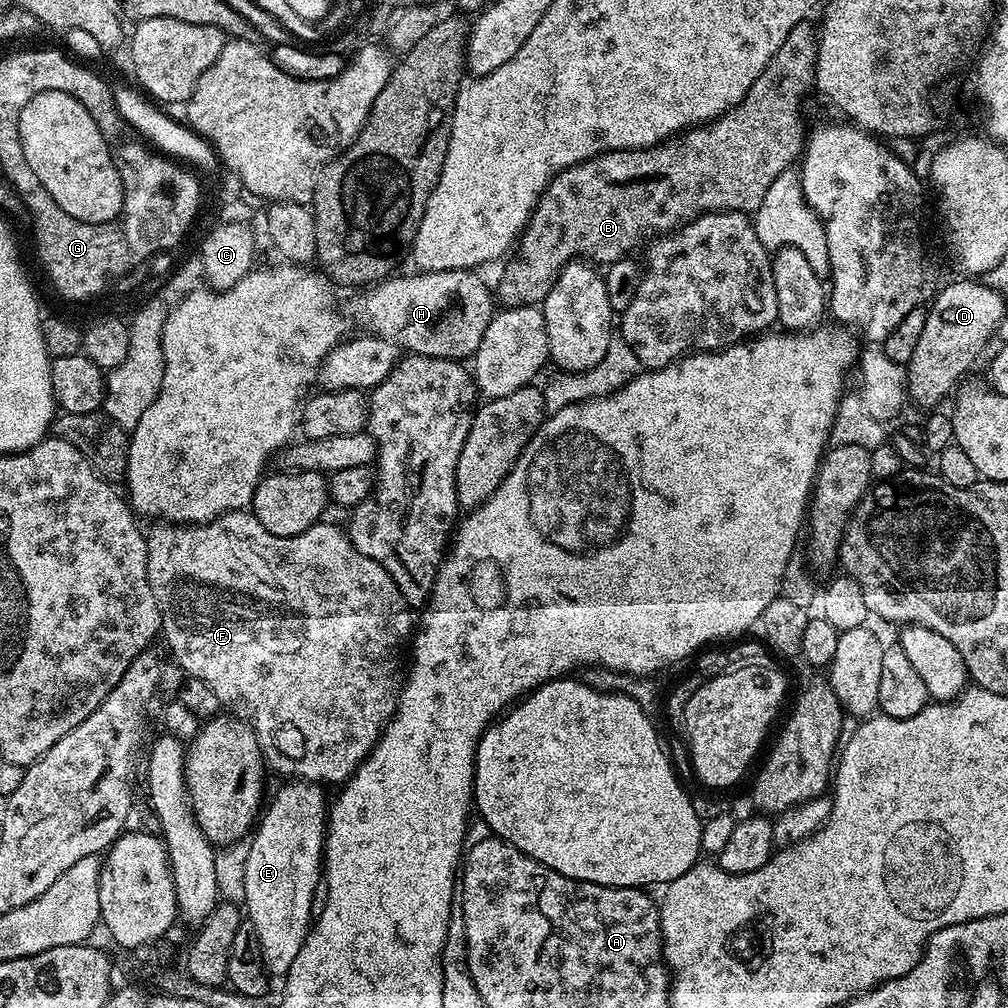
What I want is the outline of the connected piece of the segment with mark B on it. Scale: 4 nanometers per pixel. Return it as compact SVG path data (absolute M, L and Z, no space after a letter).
M808 22L799 24L786 34L786 42L778 46L778 54L770 58L766 70L754 78L754 86L750 86L744 97L717 120L687 128L679 136L669 136L664 143L655 144L652 148L603 152L601 156L584 160L558 173L540 195L528 225L520 234L514 252L516 260L509 259L503 265L505 268L500 272L500 281L494 284L494 296L499 307L542 305L567 264L577 258L587 258L596 266L623 260L639 242L644 228L649 228L652 234L671 234L704 212L756 213L770 184L784 170L793 167L804 150L806 127L800 117L800 103L804 95L814 88L818 43L813 25L812 28L810 25Z

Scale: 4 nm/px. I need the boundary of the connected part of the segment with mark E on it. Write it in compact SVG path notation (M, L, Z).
M293 779L291 782L284 782L280 789L276 792L276 797L263 809L262 815L259 817L258 823L254 828L254 835L250 840L250 854L246 861L246 894L242 908L246 913L247 923L253 932L256 933L260 949L262 950L262 958L264 959L264 967L267 968L269 977L279 978L287 977L290 966L294 962L294 958L298 958L298 950L302 950L302 942L308 937L308 929L314 920L314 904L312 908L312 899L316 896L316 887L322 884L322 861L324 858L324 838L326 835L326 821L330 811L329 801L324 801L325 789L321 785L311 780Z

